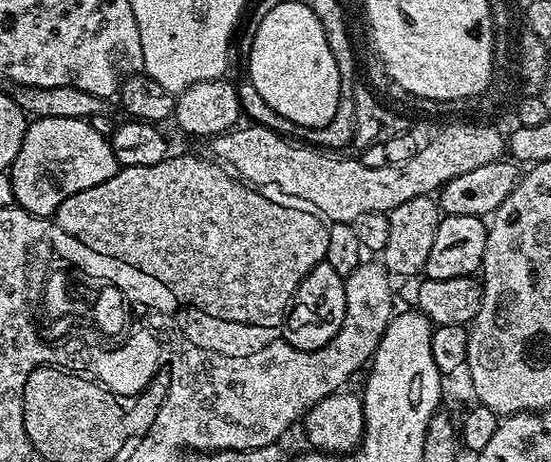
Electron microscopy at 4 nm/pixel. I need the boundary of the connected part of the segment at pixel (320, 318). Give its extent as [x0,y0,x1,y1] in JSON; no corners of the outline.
[282,260,346,350]

